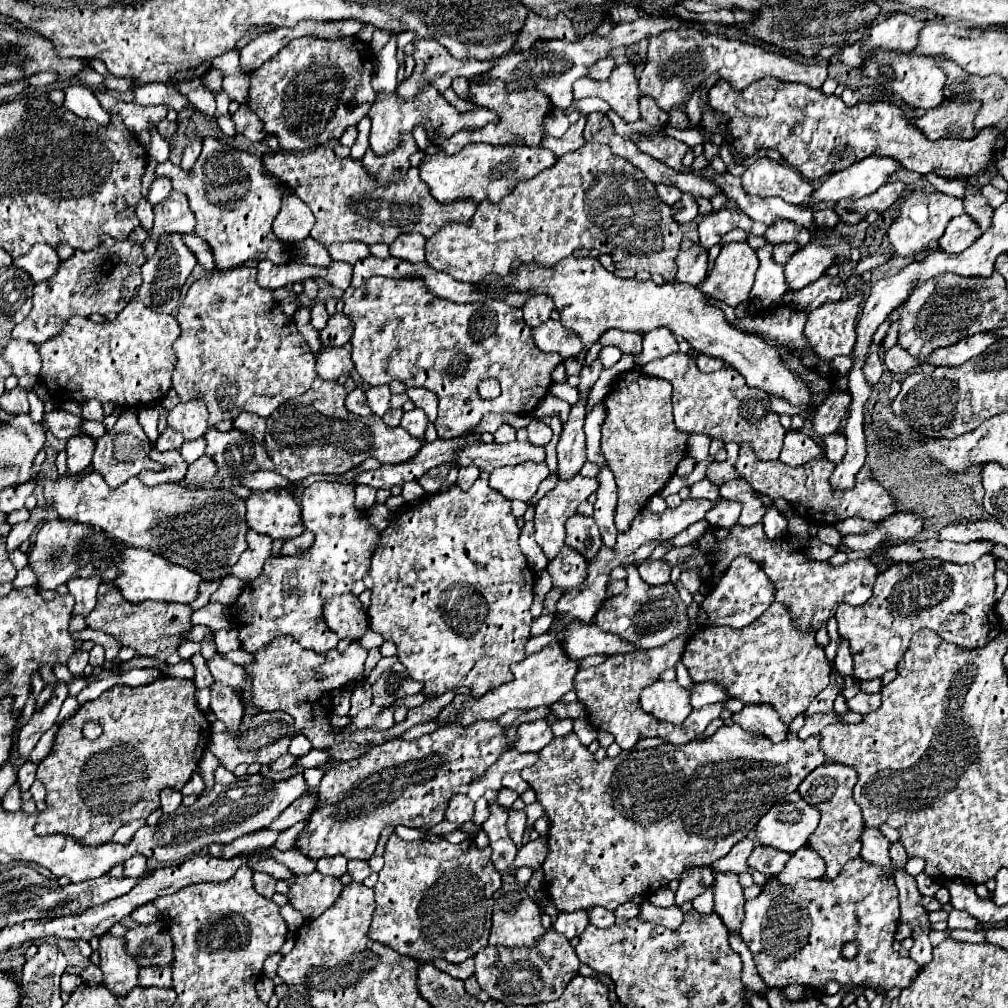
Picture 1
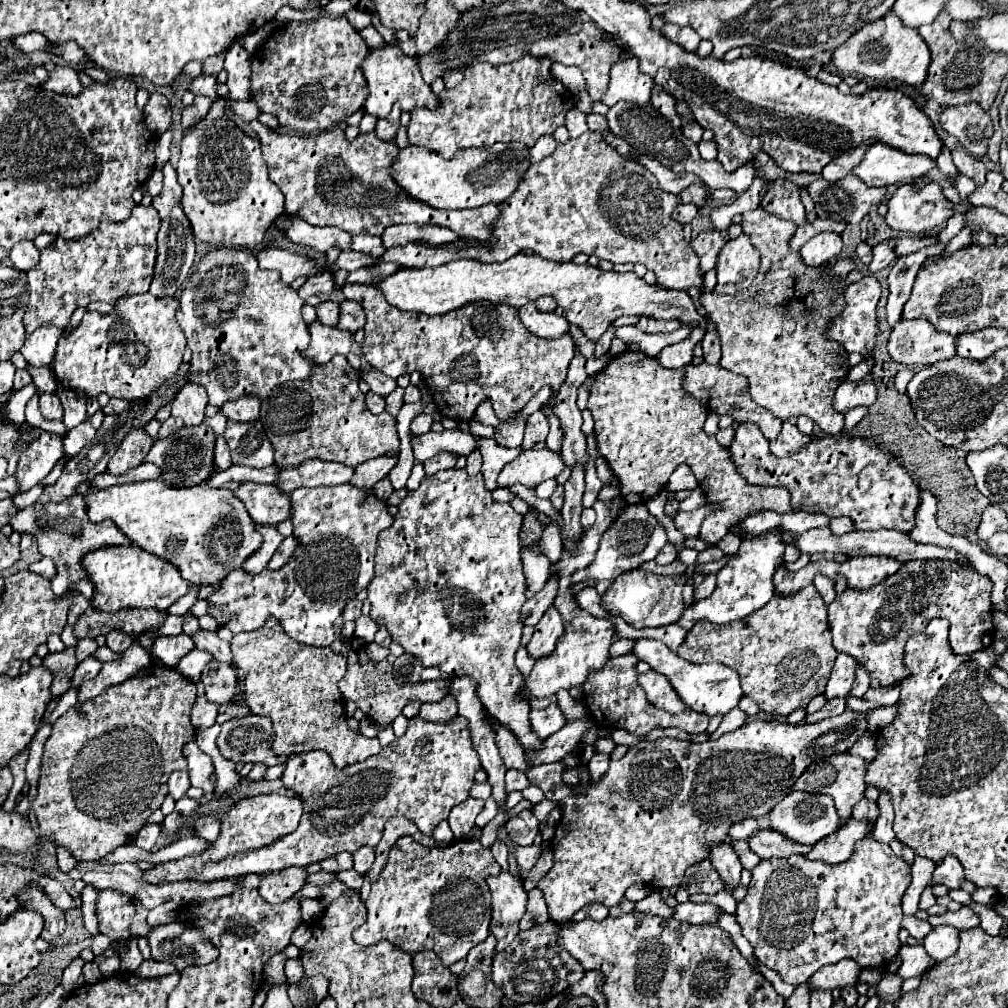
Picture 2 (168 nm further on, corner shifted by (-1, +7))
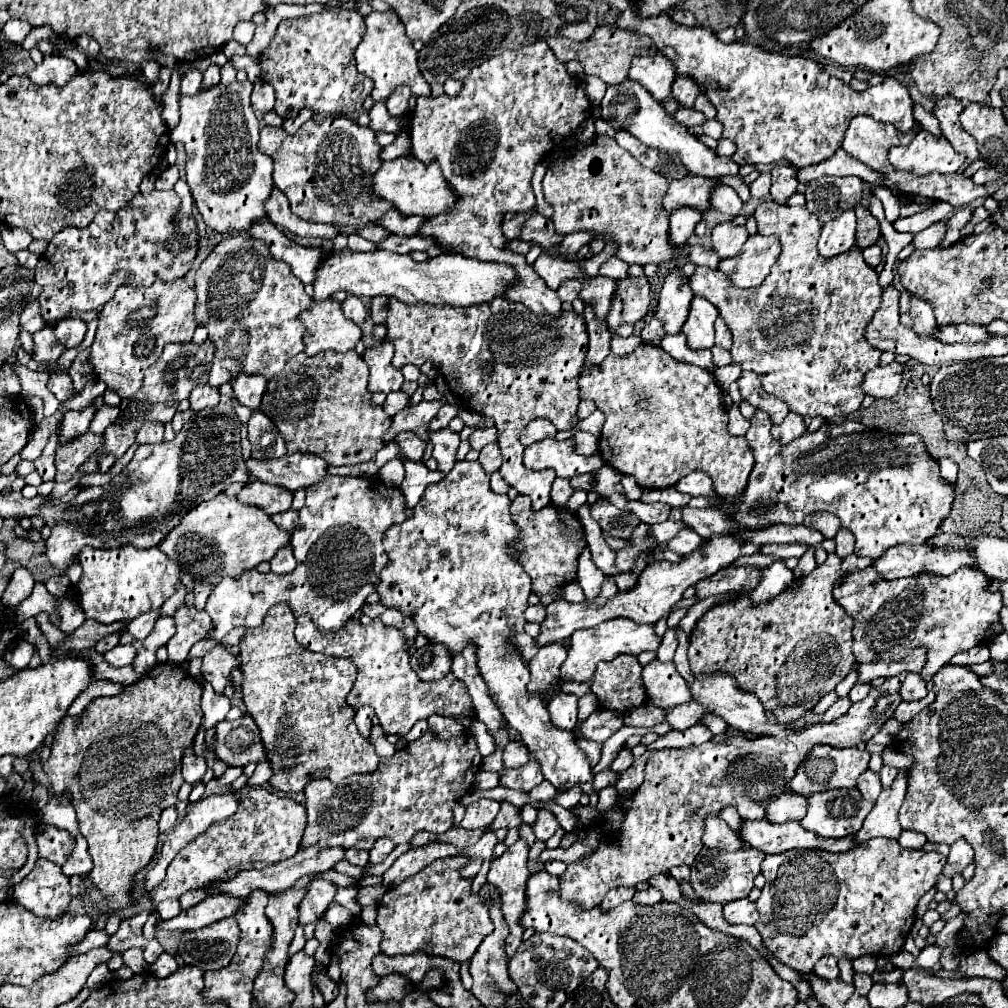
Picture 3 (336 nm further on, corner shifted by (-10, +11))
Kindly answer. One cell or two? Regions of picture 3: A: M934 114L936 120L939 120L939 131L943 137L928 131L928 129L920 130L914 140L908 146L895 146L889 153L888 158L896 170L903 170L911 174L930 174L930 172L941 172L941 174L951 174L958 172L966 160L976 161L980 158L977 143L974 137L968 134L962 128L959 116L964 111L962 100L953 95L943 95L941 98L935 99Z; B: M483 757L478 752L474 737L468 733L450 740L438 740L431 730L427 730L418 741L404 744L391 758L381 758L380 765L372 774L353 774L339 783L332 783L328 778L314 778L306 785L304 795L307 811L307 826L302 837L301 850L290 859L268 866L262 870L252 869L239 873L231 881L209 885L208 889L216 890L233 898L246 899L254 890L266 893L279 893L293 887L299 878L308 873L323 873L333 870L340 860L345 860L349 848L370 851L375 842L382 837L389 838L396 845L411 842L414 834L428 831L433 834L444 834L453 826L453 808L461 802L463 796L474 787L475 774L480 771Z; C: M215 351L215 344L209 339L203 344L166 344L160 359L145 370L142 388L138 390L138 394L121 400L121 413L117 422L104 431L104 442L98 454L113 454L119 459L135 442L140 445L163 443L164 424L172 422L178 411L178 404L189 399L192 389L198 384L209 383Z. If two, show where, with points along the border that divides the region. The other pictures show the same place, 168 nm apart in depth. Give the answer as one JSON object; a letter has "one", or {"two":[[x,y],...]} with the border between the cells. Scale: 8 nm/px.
{"A":{"two":[[942,137],[955,149],[967,158]]},"B":{"two":[[301,849],[309,845],[320,847],[342,845],[346,849]]},"C":{"two":[[163,424],[153,418],[148,418],[139,427],[135,436],[136,441]]}}

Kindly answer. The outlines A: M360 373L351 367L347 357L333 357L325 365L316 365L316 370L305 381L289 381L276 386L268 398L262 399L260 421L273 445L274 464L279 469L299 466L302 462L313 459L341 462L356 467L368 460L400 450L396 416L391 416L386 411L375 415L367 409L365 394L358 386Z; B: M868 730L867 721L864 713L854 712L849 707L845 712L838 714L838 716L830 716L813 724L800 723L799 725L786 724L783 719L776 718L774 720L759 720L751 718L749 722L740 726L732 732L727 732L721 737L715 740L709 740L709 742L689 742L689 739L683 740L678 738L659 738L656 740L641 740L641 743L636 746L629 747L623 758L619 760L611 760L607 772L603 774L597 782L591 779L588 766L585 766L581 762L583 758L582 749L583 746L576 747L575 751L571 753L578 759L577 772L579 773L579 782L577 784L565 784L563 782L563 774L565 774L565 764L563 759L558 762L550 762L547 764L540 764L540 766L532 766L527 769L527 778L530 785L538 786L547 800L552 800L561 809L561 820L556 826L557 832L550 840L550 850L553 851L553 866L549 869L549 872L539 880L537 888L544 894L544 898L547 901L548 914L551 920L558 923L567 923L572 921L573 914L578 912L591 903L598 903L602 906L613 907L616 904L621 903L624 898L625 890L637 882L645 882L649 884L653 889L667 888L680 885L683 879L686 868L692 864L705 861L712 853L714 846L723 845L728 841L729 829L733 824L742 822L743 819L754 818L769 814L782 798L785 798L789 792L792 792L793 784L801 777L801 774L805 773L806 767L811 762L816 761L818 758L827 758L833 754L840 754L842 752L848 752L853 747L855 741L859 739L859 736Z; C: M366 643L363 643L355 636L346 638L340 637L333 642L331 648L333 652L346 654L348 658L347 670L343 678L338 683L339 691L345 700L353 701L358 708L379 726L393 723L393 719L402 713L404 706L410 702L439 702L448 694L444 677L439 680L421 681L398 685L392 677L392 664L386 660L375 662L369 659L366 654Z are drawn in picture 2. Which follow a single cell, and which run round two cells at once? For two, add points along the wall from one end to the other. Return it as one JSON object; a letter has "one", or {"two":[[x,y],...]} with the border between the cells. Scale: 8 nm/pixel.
{"A":"one","B":"one","C":"one"}

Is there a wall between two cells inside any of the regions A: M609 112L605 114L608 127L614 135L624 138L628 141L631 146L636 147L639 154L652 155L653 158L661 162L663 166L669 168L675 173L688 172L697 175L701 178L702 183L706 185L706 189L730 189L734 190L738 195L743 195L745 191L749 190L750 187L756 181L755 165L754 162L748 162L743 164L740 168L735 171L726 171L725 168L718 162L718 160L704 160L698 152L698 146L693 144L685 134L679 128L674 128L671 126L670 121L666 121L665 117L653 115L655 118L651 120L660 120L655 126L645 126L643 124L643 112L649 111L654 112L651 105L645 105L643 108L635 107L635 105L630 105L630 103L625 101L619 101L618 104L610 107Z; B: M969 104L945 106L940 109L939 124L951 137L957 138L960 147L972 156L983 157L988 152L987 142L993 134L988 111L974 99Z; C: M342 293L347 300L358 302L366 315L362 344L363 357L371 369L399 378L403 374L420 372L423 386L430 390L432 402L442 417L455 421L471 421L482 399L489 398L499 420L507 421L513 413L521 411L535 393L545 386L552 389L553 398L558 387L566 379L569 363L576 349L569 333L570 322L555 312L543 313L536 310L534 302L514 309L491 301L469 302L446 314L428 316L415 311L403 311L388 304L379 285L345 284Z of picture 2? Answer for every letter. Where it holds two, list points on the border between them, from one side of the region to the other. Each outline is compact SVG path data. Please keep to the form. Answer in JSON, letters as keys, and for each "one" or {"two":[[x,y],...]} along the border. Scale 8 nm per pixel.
{"A":"one","B":"one","C":{"two":[[519,309],[518,317],[531,333],[548,338],[569,334]]}}

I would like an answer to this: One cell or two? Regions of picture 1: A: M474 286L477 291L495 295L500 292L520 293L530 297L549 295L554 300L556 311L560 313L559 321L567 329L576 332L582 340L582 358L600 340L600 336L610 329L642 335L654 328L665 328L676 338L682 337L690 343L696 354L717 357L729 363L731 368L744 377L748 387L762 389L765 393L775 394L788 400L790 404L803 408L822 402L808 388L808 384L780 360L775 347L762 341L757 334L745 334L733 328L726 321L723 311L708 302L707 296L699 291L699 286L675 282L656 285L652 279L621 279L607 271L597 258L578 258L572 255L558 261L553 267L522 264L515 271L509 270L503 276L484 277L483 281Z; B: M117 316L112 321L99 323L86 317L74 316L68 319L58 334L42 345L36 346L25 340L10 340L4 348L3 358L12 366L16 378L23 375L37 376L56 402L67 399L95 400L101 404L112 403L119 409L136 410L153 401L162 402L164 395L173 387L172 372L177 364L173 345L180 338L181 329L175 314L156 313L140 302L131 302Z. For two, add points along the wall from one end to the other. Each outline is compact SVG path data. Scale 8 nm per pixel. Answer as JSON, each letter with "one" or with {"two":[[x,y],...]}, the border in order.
{"A":"one","B":{"two":[[39,346],[40,369],[38,376]]}}

